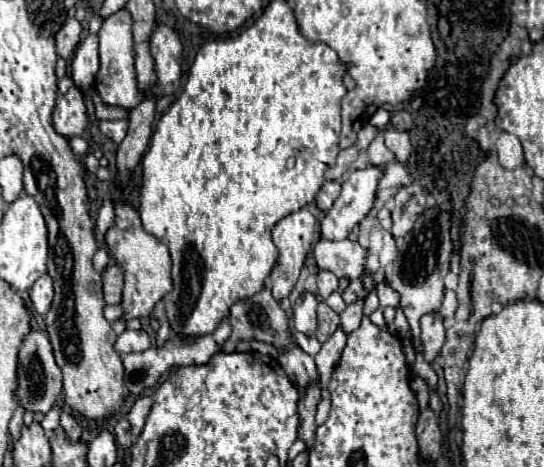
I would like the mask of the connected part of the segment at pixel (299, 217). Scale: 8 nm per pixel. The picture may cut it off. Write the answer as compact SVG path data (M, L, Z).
M301 208L285 218L281 218L275 228L273 228L273 244L279 248L279 258L271 270L271 292L275 300L283 300L289 296L289 292L293 290L295 282L299 280L299 272L305 264L305 256L311 250L311 242L313 242L313 228L315 228L315 216L307 210Z

